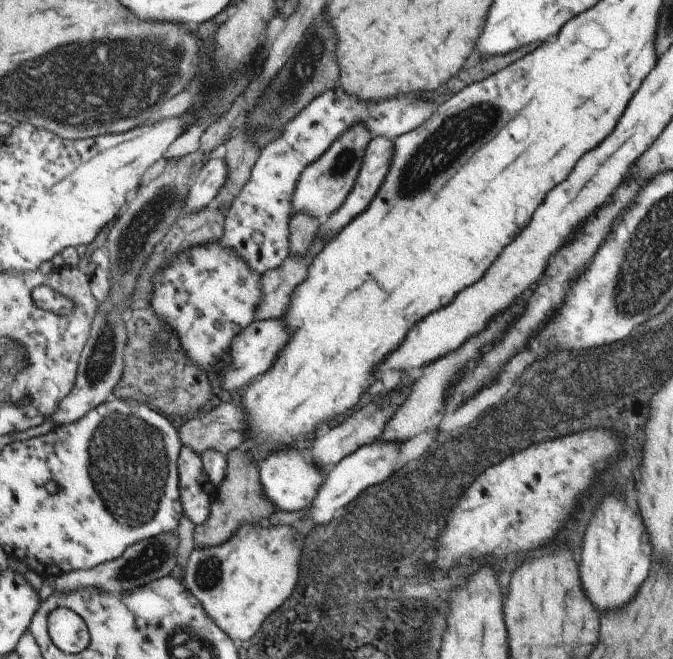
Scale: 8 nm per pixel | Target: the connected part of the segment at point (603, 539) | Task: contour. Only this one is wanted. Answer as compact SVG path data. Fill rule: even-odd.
M607 496L593 514L583 538L585 542L581 546L579 580L585 598L597 612L605 613L605 610L625 606L635 596L635 590L643 584L649 572L651 548L641 526L641 518L633 514L621 498Z

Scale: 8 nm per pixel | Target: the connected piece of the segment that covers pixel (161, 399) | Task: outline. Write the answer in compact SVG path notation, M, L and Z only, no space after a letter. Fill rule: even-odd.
M149 306L133 309L124 325L127 335L124 366L112 396L143 404L151 402L155 410L171 416L185 416L195 412L213 396L207 374L188 361L175 333L155 316Z

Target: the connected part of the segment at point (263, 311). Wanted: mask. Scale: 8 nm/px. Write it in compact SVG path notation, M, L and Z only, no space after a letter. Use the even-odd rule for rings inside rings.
M314 235L308 249L302 255L287 255L277 268L263 272L260 282L263 296L257 305L254 320L279 318L283 310L287 310L293 289L299 282L303 282L313 257L331 239Z

